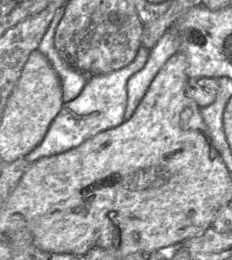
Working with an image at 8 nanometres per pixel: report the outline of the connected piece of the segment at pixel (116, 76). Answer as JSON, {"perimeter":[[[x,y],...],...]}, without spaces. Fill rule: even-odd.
{"perimeter":[[[141,46],[134,60],[127,66],[107,74],[88,75],[88,80],[81,93],[75,99],[63,103],[41,143],[24,156],[25,159],[29,163],[33,163],[43,157],[64,153],[98,133],[123,123],[127,100],[127,82],[132,75],[144,67],[149,53],[149,49]]]}

